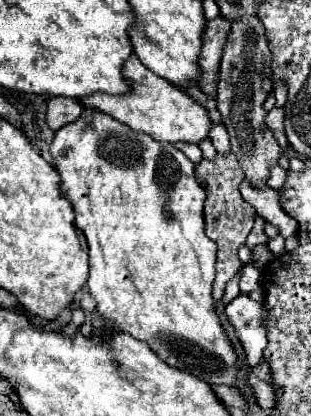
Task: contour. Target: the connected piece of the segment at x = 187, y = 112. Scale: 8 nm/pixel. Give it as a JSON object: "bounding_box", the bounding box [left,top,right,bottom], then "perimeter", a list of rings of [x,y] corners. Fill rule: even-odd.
{"bounding_box":[80,54,212,144],"perimeter":[[[134,54],[122,66],[122,74],[130,82],[128,94],[88,94],[88,98],[80,98],[82,106],[100,110],[116,118],[118,122],[124,122],[132,130],[150,134],[160,142],[198,144],[200,140],[208,138],[212,120],[208,112],[198,102],[194,102],[186,92],[172,86],[168,80],[152,74],[152,70],[148,70]]]}

